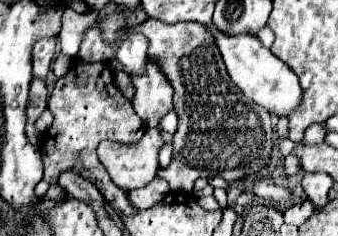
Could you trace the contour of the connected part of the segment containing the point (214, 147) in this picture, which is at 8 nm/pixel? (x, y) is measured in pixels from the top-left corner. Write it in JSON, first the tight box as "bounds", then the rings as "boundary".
{"bounds":[130,19,274,191],"boundary":[[[148,19],[146,23],[132,27],[130,31],[142,33],[150,41],[150,55],[160,65],[164,75],[174,85],[174,109],[178,113],[178,125],[180,131],[172,137],[172,161],[168,167],[158,169],[156,177],[162,177],[168,181],[172,191],[192,191],[192,185],[198,177],[214,177],[220,175],[226,181],[242,179],[248,173],[254,173],[262,167],[266,167],[270,151],[274,147],[274,131],[270,123],[268,111],[262,107],[258,111],[258,105],[250,101],[228,77],[228,71],[224,67],[224,61],[220,57],[220,51],[216,49],[216,43],[212,41],[212,35],[208,33],[206,25],[196,23],[162,23],[156,19]]]}

